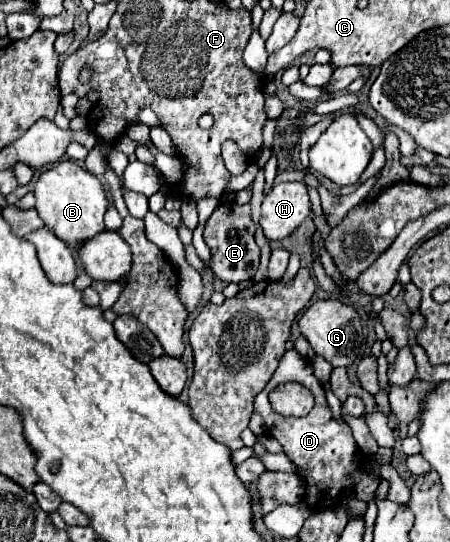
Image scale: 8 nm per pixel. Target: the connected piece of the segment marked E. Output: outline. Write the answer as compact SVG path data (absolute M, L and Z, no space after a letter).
M223 201L215 213L207 219L203 239L211 251L211 271L225 283L241 283L253 279L259 267L259 247L255 243L255 223L251 219L249 205L237 205L235 201Z

